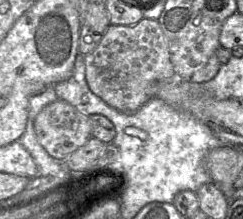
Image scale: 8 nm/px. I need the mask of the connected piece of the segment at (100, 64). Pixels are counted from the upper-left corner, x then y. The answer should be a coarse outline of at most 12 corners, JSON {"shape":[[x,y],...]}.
{"shape":[[158,20],[110,24],[90,90],[133,114],[175,78]]}

